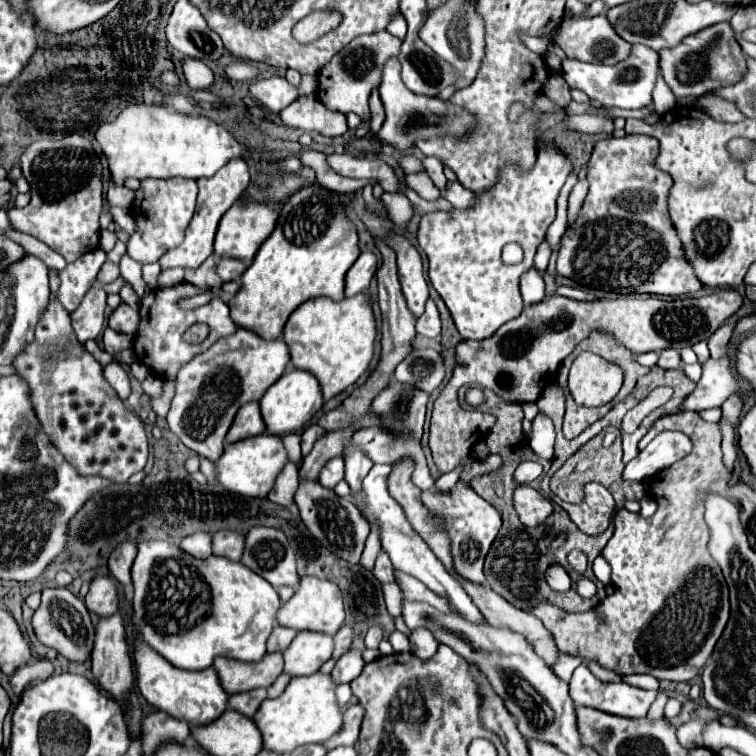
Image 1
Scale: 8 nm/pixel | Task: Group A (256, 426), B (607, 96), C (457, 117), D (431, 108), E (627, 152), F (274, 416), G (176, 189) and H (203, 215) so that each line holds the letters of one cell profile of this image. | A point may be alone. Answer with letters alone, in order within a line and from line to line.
A
B
C D
E
F
G
H

